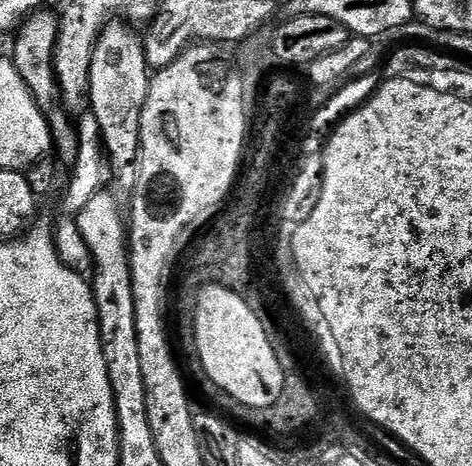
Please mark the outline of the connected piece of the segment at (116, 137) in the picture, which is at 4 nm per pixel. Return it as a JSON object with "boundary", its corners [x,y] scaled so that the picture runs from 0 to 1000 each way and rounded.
{"boundary":[[[248,52],[225,54],[201,92],[193,118],[184,212],[197,221],[197,242],[208,273],[214,275],[222,320],[239,343],[248,397],[273,410],[290,393],[290,352],[299,326],[299,249],[311,221],[320,150],[307,124],[301,73],[280,71],[271,52]]]}

